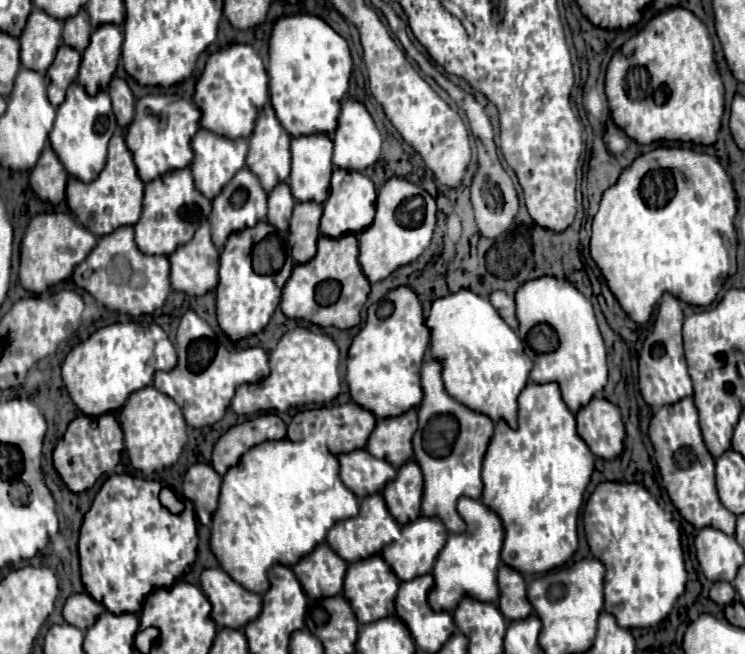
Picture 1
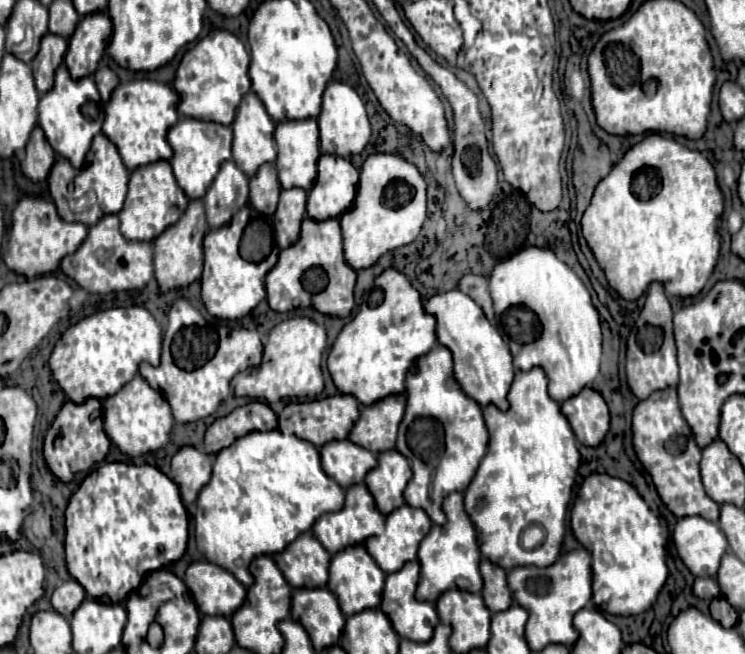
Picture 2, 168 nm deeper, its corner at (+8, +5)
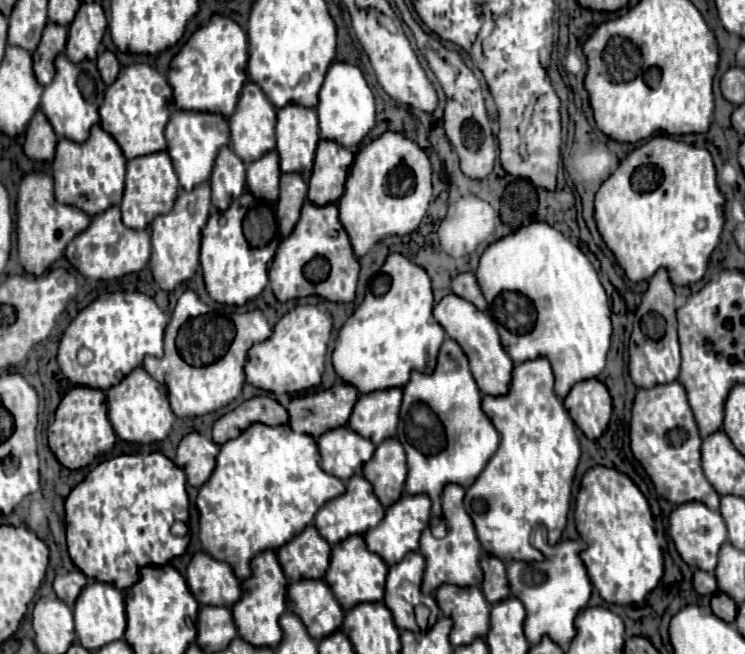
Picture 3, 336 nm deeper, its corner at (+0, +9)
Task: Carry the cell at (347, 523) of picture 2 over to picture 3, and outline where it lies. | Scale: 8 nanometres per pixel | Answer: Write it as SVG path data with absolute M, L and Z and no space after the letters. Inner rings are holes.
M352 475L346 483L346 491L340 497L330 499L328 503L324 503L318 509L318 513L314 517L314 525L318 527L318 533L330 545L334 545L334 543L346 539L348 535L362 535L370 527L376 527L382 521L382 515L384 515L384 507L382 507L382 503L378 503L370 483L362 475Z

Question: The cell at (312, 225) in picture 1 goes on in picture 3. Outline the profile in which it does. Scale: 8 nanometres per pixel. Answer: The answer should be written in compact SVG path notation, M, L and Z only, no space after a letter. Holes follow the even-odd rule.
M282 173L280 175L280 197L278 197L278 229L286 237L298 221L302 203L306 201L306 181L300 173Z

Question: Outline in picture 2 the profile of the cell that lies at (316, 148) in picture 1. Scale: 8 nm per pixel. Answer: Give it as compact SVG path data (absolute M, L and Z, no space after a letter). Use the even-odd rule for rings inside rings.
M302 119L302 121L286 121L278 123L274 131L274 139L278 145L278 175L280 175L280 185L284 189L300 187L300 189L310 189L314 187L314 179L318 175L318 159L320 159L320 131L316 119Z

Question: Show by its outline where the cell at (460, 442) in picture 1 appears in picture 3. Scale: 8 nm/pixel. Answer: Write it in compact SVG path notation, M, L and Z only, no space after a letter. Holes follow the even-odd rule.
M450 337L444 339L438 365L432 375L414 373L402 389L402 407L398 423L398 441L406 445L408 477L404 491L410 495L426 493L432 501L432 515L442 517L440 497L446 483L472 485L488 459L496 453L500 435L480 407L478 391L468 367L468 359Z

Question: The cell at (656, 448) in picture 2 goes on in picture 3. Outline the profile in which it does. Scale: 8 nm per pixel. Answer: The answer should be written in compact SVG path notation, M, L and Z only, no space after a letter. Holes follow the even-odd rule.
M678 381L656 385L652 389L638 389L632 405L630 449L654 483L656 493L672 505L700 501L716 511L720 507L720 495L702 473L700 445L702 439L698 435L692 409L686 401L686 391Z

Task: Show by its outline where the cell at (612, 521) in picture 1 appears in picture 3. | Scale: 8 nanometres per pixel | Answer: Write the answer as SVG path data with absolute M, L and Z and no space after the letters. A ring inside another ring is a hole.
M596 465L596 467L588 469L582 477L580 491L576 497L574 517L578 517L576 531L580 533L580 537L586 543L586 549L580 553L580 557L588 569L588 577L590 577L592 585L598 589L600 597L608 603L620 603L620 605L642 603L644 597L658 585L658 581L664 573L664 559L662 559L662 549L660 549L656 533L654 533L654 521L652 521L648 500L640 493L640 489L620 471Z

